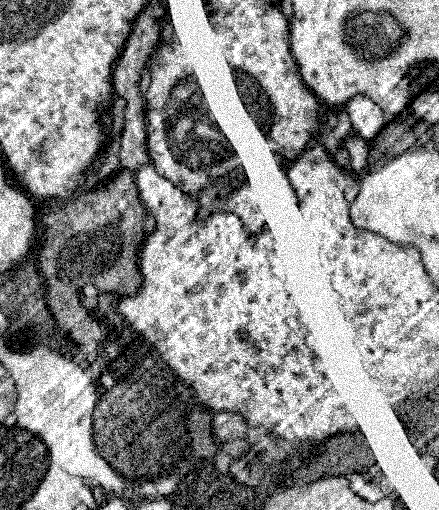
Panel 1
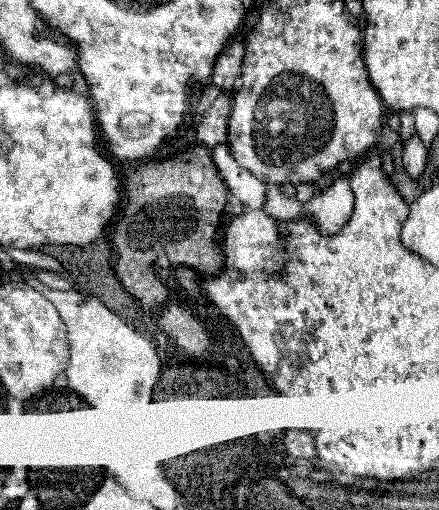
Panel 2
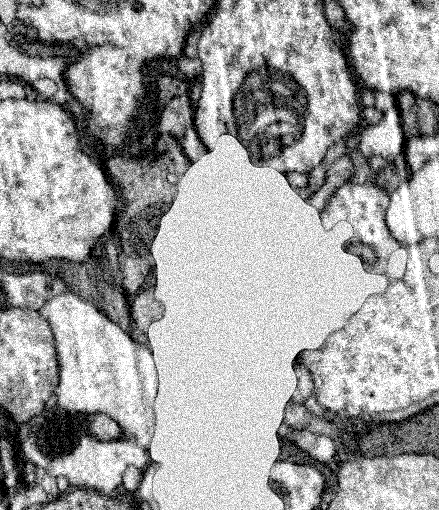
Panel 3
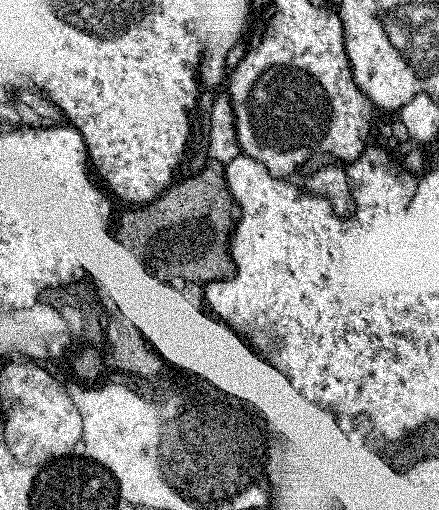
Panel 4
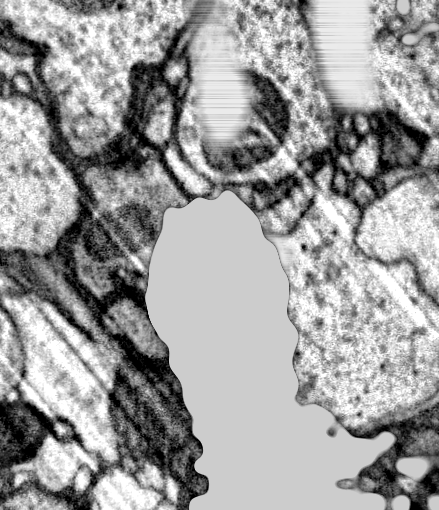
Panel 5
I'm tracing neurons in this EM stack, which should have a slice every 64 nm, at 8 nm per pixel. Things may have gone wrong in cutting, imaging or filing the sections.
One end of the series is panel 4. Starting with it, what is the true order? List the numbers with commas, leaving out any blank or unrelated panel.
4, 1, 2, 5, 3

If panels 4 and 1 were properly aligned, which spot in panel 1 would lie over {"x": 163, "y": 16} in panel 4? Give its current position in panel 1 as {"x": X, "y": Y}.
{"x": 80, "y": 14}

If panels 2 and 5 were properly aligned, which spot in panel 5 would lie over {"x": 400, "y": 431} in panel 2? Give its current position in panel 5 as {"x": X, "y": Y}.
{"x": 348, "y": 389}

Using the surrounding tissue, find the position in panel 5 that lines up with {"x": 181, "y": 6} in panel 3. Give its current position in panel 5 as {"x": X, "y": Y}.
{"x": 166, "y": 10}

